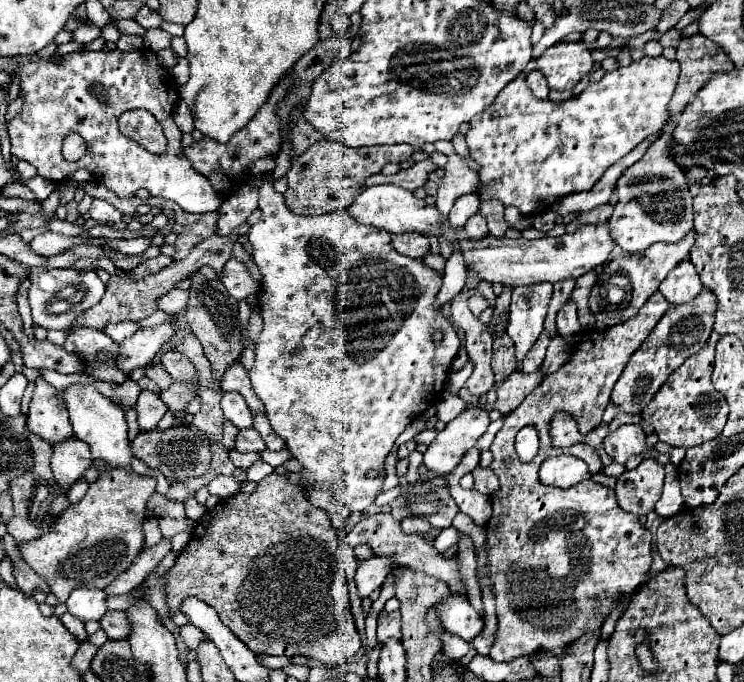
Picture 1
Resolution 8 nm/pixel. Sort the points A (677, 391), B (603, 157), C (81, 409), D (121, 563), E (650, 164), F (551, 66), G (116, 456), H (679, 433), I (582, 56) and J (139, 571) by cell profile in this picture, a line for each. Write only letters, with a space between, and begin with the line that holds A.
A H
B
C G
D
E
F I
J

